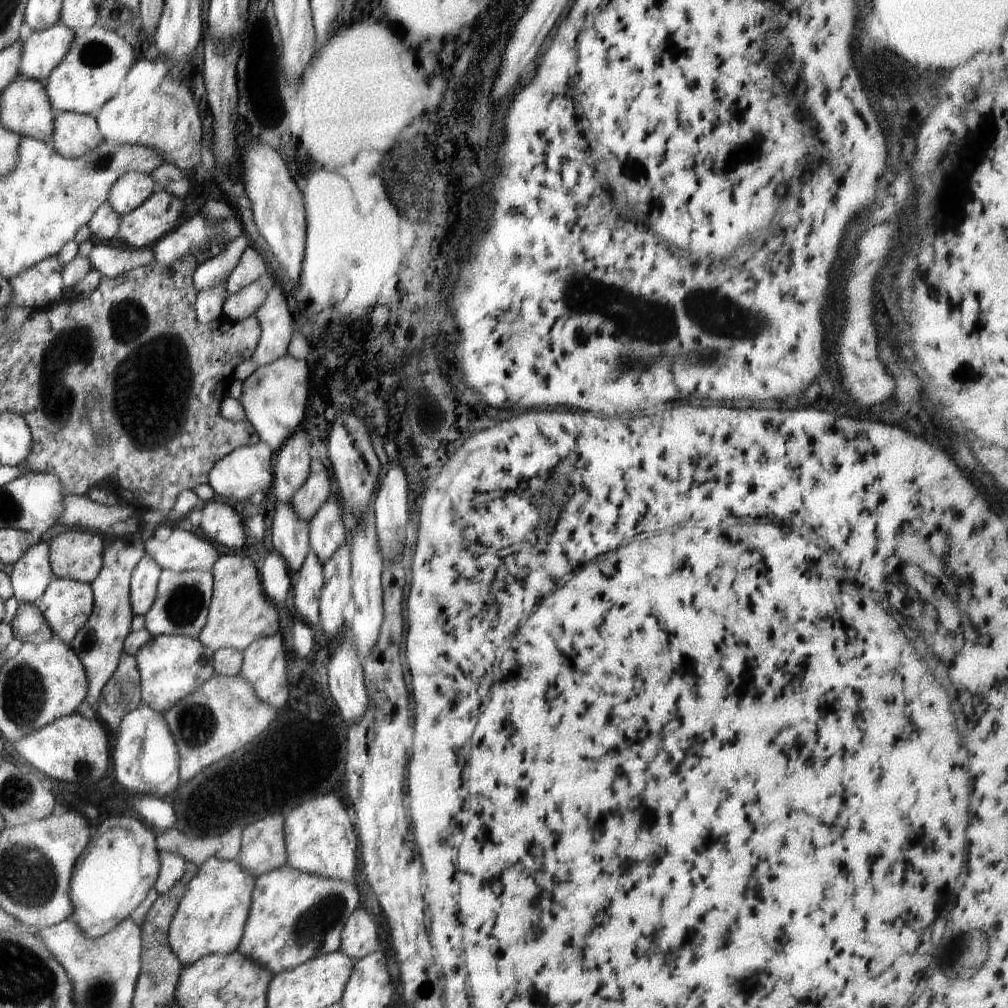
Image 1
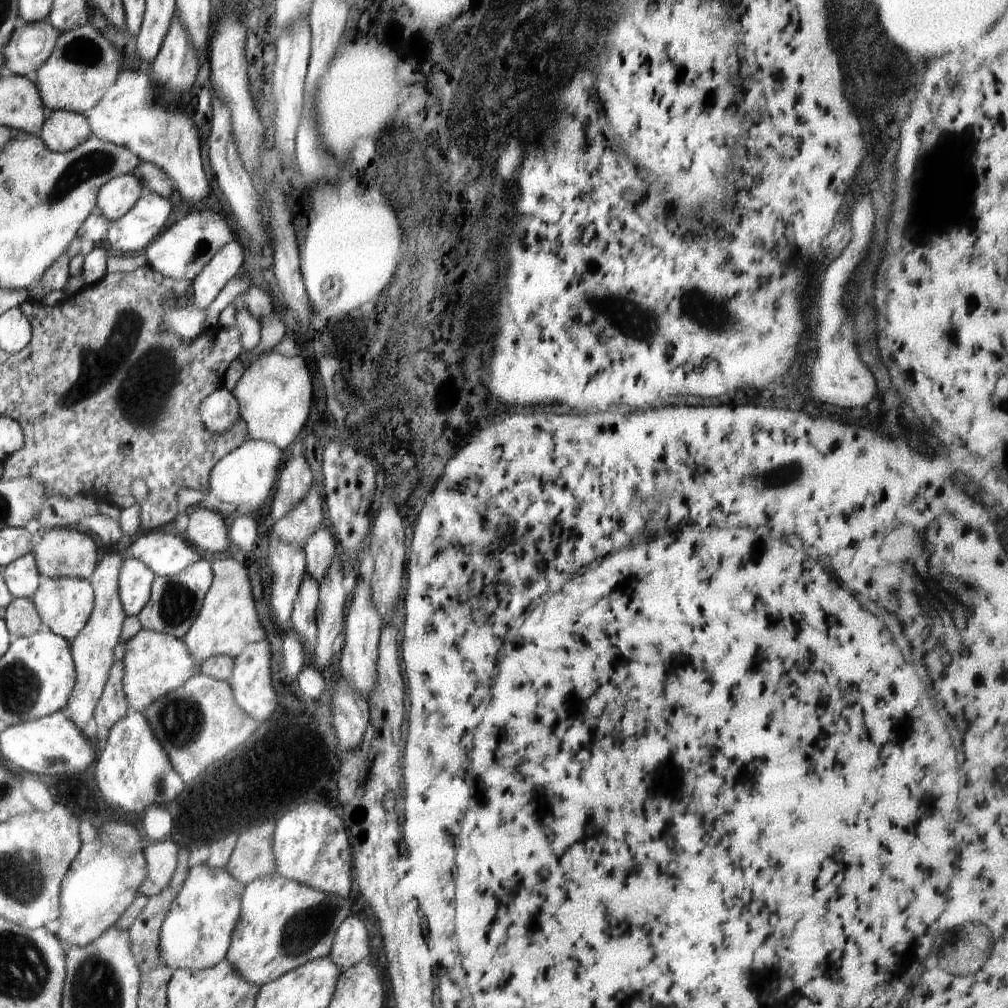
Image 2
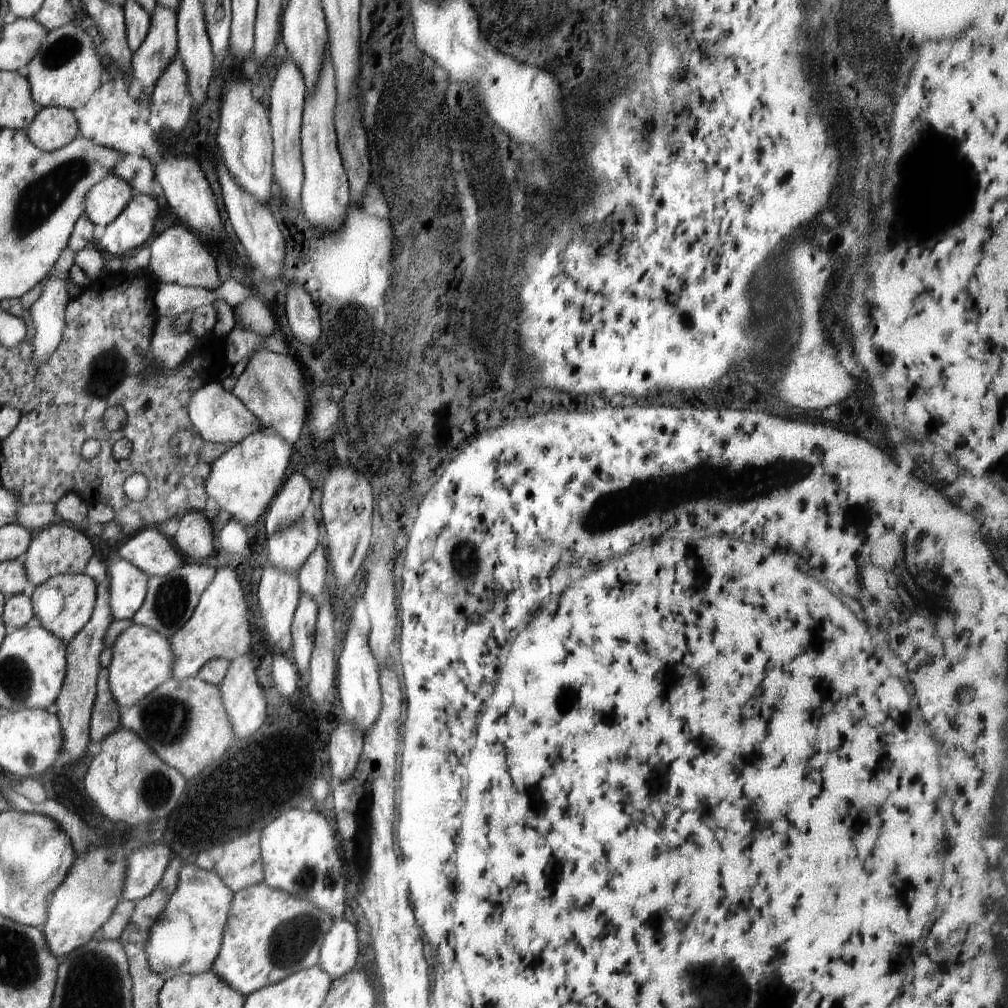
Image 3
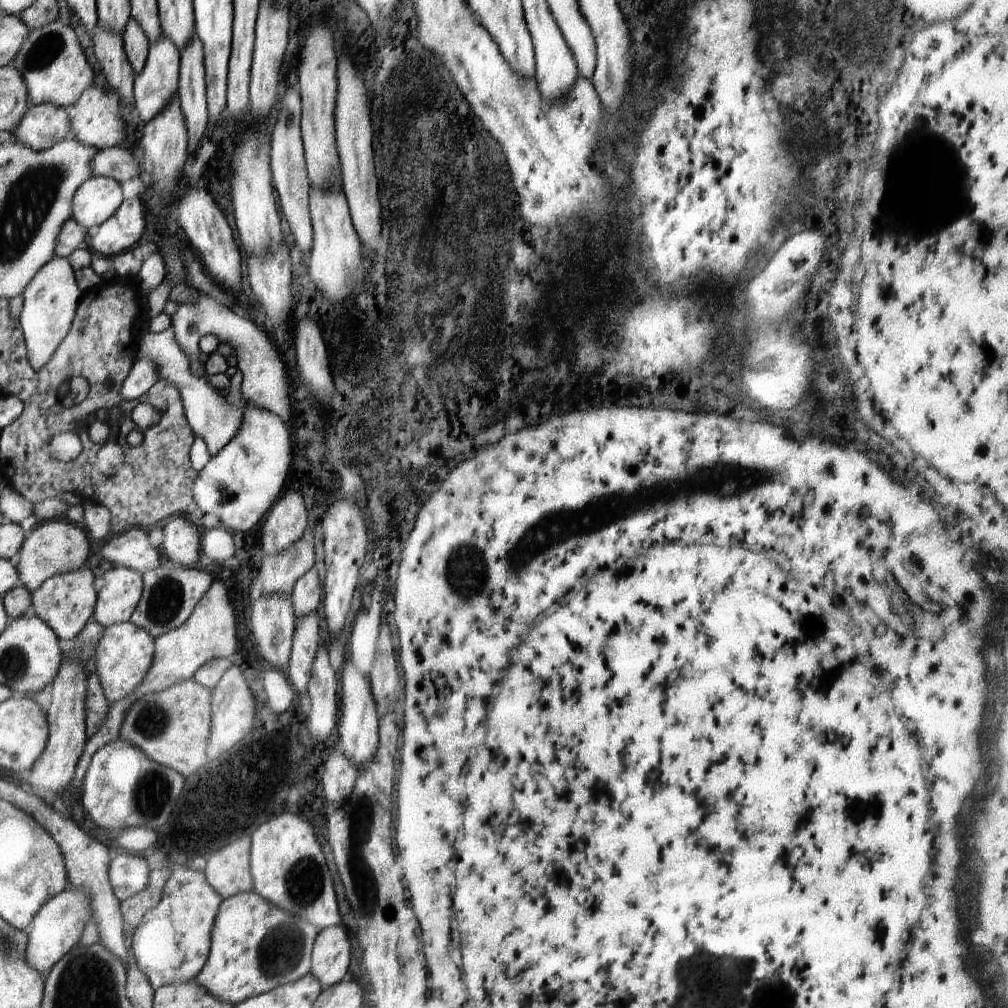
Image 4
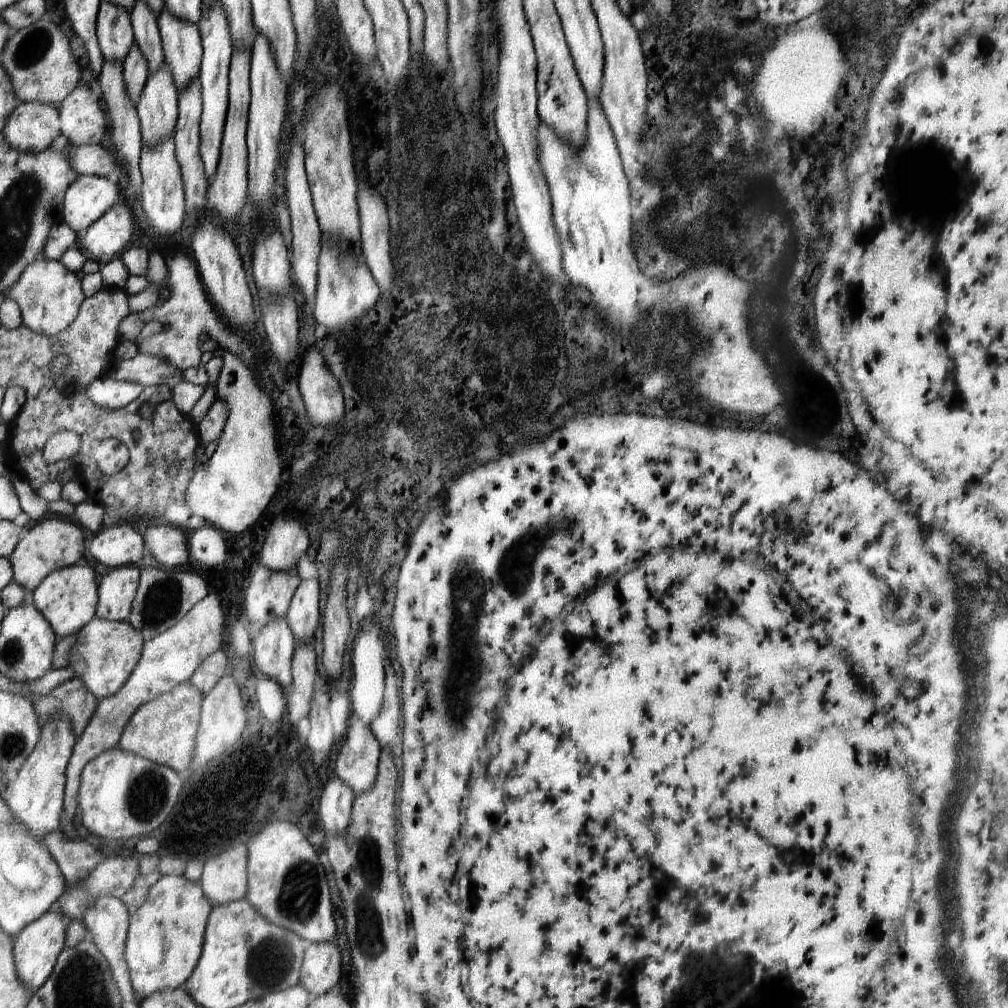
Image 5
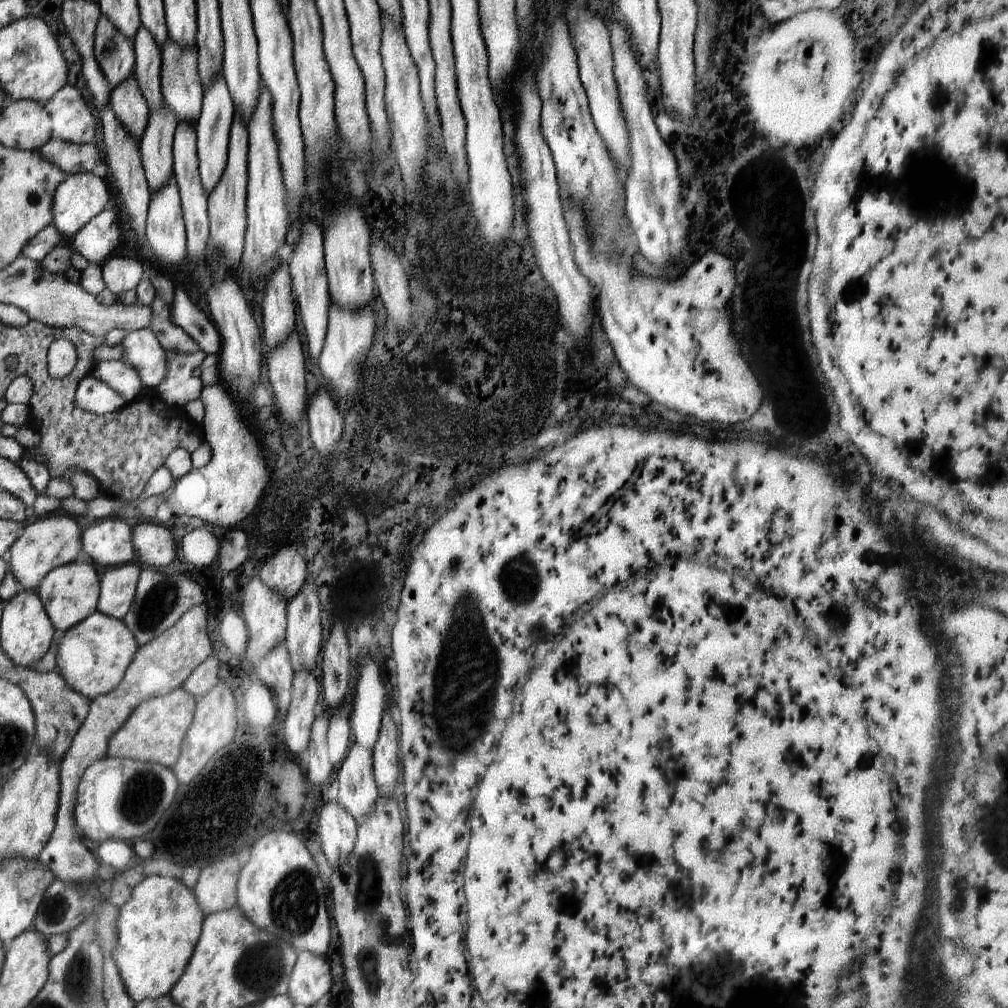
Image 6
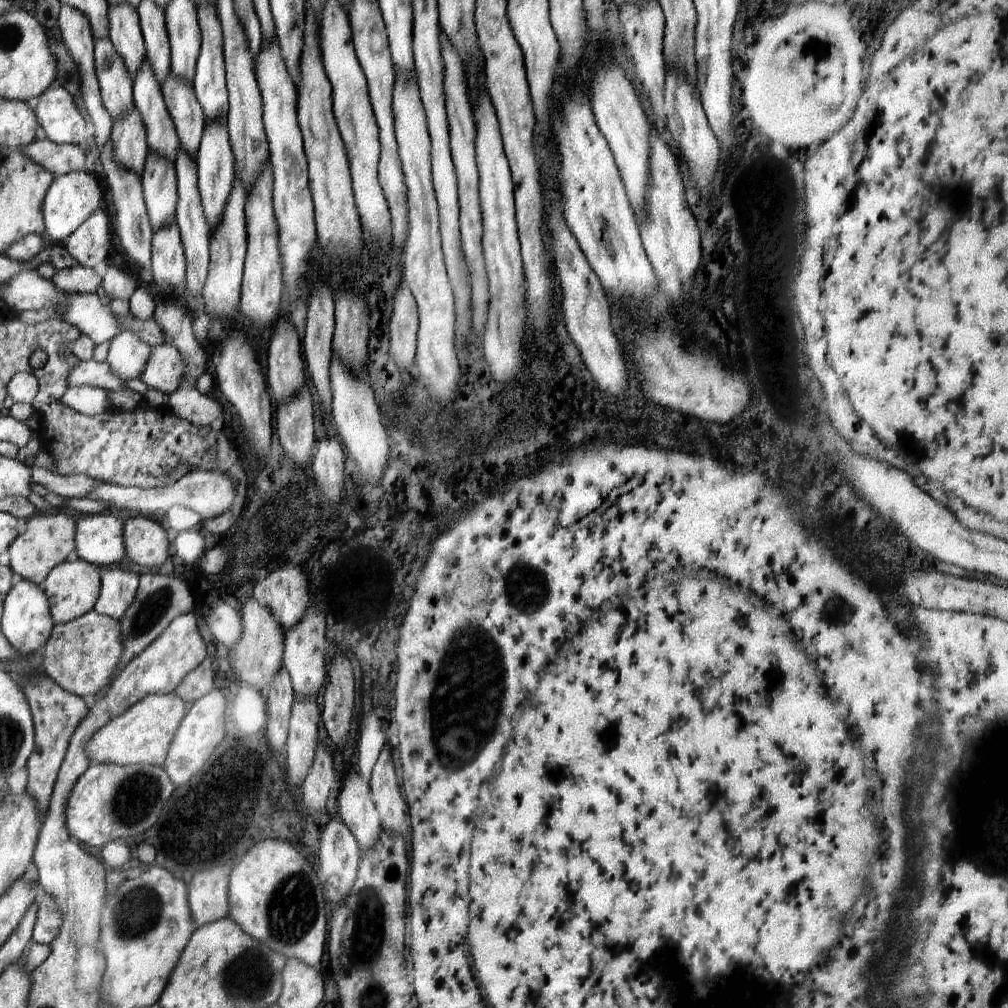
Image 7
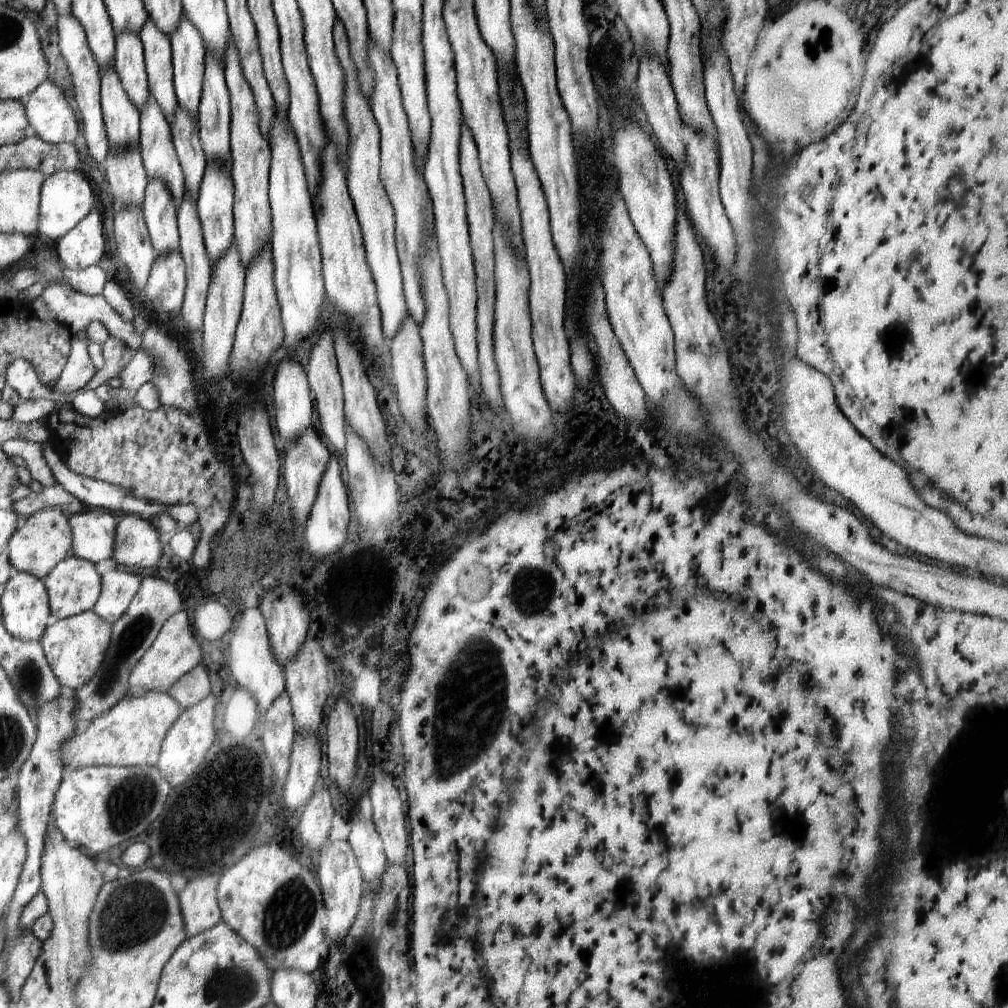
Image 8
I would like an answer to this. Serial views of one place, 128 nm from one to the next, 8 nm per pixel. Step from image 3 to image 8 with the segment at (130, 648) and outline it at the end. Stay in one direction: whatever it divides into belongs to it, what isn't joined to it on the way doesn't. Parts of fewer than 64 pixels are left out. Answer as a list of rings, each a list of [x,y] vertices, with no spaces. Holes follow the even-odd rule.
[[[92,610],[52,622],[50,628],[45,630],[41,645],[58,682],[75,691],[82,688],[90,678],[94,678],[94,672],[102,666],[110,637],[111,625]]]

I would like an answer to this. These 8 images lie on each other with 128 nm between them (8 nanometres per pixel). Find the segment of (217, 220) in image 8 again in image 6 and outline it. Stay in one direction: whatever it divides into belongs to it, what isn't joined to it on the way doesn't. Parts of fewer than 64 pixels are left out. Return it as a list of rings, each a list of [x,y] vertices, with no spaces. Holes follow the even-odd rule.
[[[220,70],[208,86],[202,86],[202,110],[200,110],[200,116],[195,123],[199,174],[202,186],[208,195],[216,188],[216,184],[220,182],[220,178],[224,174],[226,160],[228,160],[230,126],[232,126],[234,118],[234,102],[232,102],[232,96],[230,96],[226,80],[224,80],[223,71]]]

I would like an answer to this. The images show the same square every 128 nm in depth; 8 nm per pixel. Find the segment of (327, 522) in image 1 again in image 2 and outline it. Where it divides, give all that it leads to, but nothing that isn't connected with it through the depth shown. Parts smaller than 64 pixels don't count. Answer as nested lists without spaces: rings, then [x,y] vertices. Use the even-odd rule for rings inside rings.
[[[320,526],[314,534],[310,534],[304,547],[306,575],[319,583],[326,576],[326,570],[336,560],[337,545],[337,539],[331,528]]]

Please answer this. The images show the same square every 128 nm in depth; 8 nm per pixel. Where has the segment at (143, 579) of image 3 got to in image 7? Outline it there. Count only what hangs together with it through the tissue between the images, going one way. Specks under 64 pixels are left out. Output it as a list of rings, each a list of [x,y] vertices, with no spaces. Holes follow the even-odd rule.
[[[104,569],[101,598],[96,604],[97,613],[119,621],[134,602],[137,590],[138,574],[135,572]]]

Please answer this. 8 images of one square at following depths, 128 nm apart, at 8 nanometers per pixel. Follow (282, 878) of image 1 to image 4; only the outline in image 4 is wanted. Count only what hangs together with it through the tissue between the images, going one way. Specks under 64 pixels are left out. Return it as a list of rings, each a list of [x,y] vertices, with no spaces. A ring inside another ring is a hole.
[[[254,891],[236,894],[236,896],[223,899],[220,904],[216,922],[212,928],[208,962],[204,964],[200,974],[193,979],[210,996],[214,996],[222,1002],[230,1002],[232,1005],[240,1004],[247,998],[264,994],[278,986],[292,984],[294,980],[310,973],[312,949],[319,932],[320,930],[316,926],[312,926],[312,922],[306,922],[304,918],[298,918],[298,916],[290,916],[288,912],[284,912],[278,906],[260,898]]]

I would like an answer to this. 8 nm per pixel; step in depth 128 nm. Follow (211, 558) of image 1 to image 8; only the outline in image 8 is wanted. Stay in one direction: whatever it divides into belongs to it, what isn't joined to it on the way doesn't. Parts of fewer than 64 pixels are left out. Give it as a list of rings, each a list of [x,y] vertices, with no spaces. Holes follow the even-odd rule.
[[[100,509],[79,512],[70,516],[73,527],[74,556],[90,562],[113,558],[116,544],[116,520],[110,514],[100,514]]]

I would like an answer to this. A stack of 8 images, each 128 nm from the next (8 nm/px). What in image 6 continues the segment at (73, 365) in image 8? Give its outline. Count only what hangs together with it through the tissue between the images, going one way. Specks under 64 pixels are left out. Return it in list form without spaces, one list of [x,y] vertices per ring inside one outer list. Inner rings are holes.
[[[124,360],[96,362],[96,366],[92,368],[89,375],[106,382],[114,392],[118,392],[124,398],[124,402],[127,404],[142,395],[144,384],[142,384],[136,368],[132,368]]]

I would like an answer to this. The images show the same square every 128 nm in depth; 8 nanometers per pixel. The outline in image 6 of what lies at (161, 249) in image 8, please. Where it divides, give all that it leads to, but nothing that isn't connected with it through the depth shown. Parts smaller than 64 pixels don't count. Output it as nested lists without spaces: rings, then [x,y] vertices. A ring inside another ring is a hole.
[[[165,101],[162,108],[149,110],[148,124],[139,142],[149,192],[162,188],[173,176],[173,136],[177,122],[174,110]]]

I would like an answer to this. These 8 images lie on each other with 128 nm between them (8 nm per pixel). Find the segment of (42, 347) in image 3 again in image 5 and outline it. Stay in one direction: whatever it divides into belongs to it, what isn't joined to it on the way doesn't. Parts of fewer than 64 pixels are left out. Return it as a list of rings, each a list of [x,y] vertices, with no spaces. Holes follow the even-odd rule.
[[[40,258],[30,266],[26,266],[18,282],[2,297],[16,300],[16,304],[20,307],[22,324],[32,332],[44,334],[44,336],[54,336],[64,332],[78,316],[86,298],[82,292],[81,281],[76,274],[63,268],[60,261],[46,258]]]

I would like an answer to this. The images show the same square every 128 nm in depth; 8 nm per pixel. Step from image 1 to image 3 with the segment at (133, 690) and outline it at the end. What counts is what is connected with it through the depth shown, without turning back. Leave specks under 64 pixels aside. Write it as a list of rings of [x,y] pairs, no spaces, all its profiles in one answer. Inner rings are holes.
[[[102,668],[98,674],[98,700],[93,708],[89,738],[96,742],[104,740],[121,726],[121,709],[110,692],[108,669]]]

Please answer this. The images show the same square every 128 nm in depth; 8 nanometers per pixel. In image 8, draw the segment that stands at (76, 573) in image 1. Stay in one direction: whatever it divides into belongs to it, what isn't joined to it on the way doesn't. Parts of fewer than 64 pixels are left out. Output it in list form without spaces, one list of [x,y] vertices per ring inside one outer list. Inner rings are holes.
[[[60,508],[44,509],[24,519],[21,527],[10,538],[6,551],[9,554],[11,566],[16,570],[34,575],[43,581],[54,568],[65,560],[70,552],[73,534],[70,534],[70,526],[66,516],[60,512]]]

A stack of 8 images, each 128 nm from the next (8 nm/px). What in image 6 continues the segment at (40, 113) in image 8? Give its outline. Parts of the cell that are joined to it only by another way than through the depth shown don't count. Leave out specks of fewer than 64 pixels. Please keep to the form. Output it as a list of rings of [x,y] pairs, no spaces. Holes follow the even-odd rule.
[[[64,85],[48,101],[44,110],[53,123],[54,139],[83,145],[94,138],[94,116],[76,86]]]

